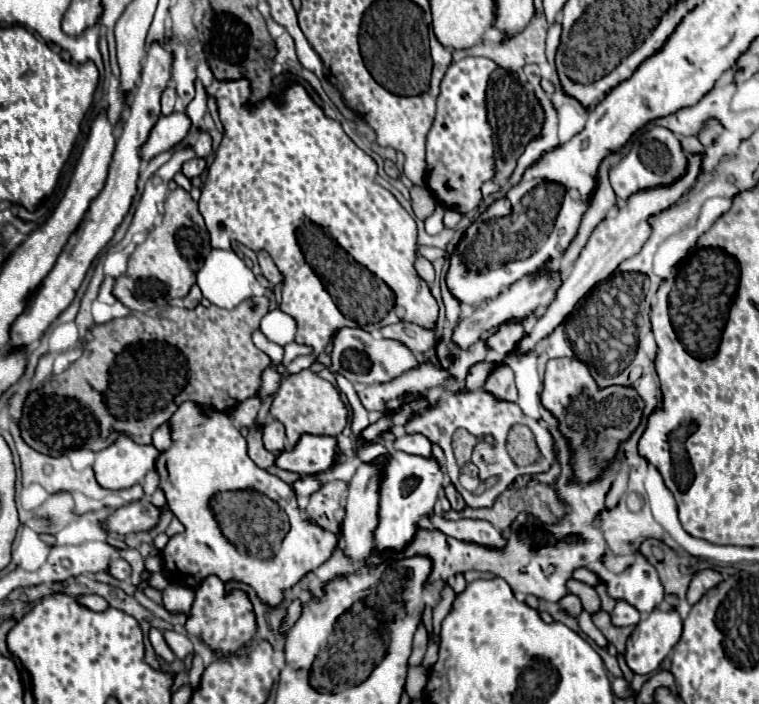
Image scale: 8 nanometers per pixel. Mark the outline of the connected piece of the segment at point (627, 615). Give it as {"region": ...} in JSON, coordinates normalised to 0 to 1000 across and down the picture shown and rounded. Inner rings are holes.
{"region":[[[818,851],[818,854],[813,854],[813,859],[810,859],[808,871],[805,871],[805,879],[808,879],[810,888],[823,891],[823,888],[839,888],[845,874],[842,874],[842,868],[831,857]]]}

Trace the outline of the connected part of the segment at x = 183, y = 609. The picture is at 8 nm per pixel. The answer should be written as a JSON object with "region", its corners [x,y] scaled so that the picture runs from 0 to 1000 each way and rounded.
{"region":[[[225,828],[215,839],[215,859],[225,871],[249,871],[249,865],[254,859],[254,848],[257,848],[257,842],[254,842],[252,834]]]}

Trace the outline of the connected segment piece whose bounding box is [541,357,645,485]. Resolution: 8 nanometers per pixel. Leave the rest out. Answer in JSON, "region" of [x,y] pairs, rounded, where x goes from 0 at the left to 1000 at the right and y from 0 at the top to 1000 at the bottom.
{"region":[[[736,507],[721,513],[713,572],[736,598],[734,609],[747,624],[752,641],[750,658],[755,663],[755,680],[765,689],[787,683],[810,655],[818,629],[826,626],[842,607],[850,578],[850,570],[834,550],[789,550],[776,527],[776,518],[760,507]]]}

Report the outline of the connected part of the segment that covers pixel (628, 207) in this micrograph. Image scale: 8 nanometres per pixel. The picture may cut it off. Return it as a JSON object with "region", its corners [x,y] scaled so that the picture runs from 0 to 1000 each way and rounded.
{"region":[[[903,251],[897,257],[892,257],[892,263],[881,263],[881,268],[852,268],[850,274],[837,274],[834,280],[829,280],[829,286],[823,288],[823,294],[816,294],[813,300],[802,303],[797,314],[792,314],[792,320],[781,328],[781,334],[776,337],[771,354],[765,357],[763,368],[755,376],[755,385],[750,388],[750,393],[744,393],[731,416],[731,428],[718,439],[718,445],[708,453],[705,464],[700,473],[694,473],[684,487],[681,496],[673,504],[689,504],[697,501],[702,496],[705,487],[710,487],[713,482],[718,482],[721,476],[729,473],[731,464],[736,464],[736,459],[742,459],[747,453],[747,447],[758,439],[758,433],[792,399],[797,399],[813,379],[818,371],[834,365],[837,359],[845,357],[847,345],[852,342],[858,322],[852,317],[852,308],[860,303],[868,303],[874,297],[879,297],[881,291],[887,291],[900,274],[903,268],[910,263],[913,257],[903,257]]]}

